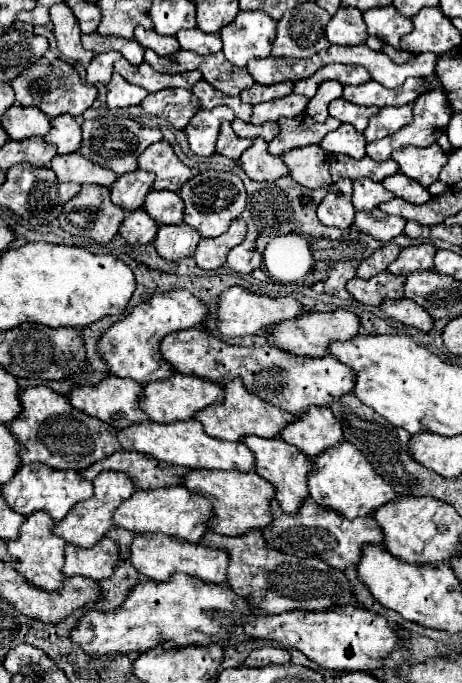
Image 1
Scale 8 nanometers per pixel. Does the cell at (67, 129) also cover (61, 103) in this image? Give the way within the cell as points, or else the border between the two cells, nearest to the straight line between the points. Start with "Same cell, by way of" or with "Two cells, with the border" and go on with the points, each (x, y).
Two cells, with the border (51, 119), (57, 118), (58, 116), (63, 116), (64, 114), (69, 114), (79, 119)

